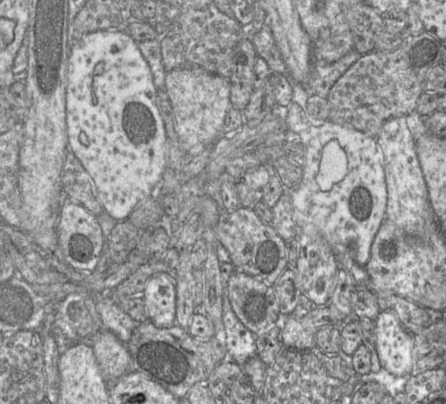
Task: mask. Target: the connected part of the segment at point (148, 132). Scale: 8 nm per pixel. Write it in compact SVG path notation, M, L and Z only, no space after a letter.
M125 29L87 33L70 48L66 127L68 148L90 175L104 212L117 221L128 219L135 206L152 195L162 178L167 166L167 136L150 66Z

